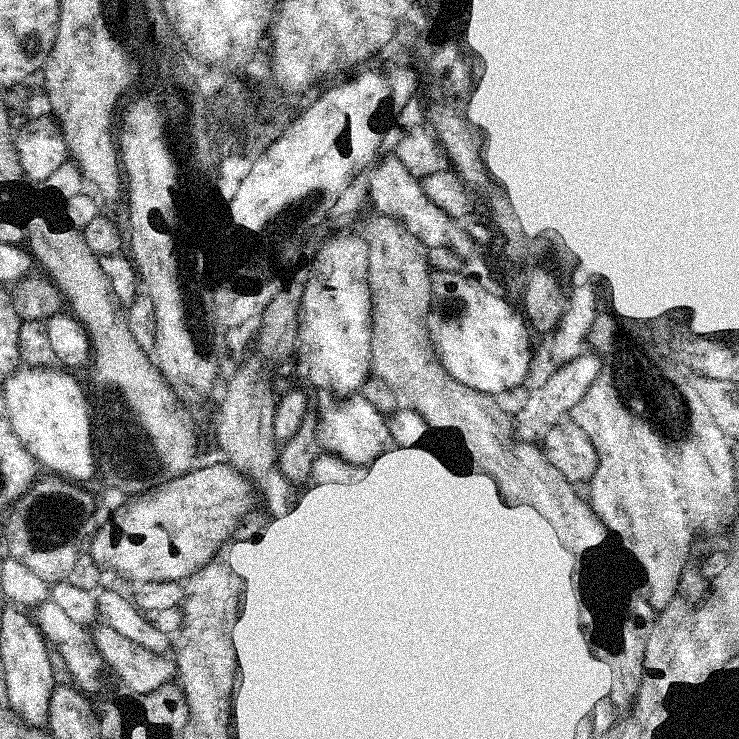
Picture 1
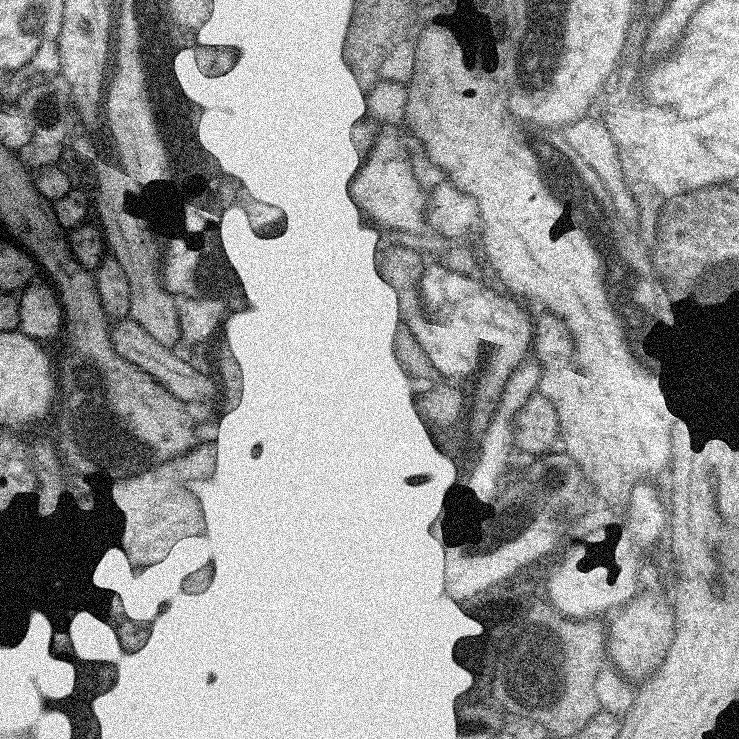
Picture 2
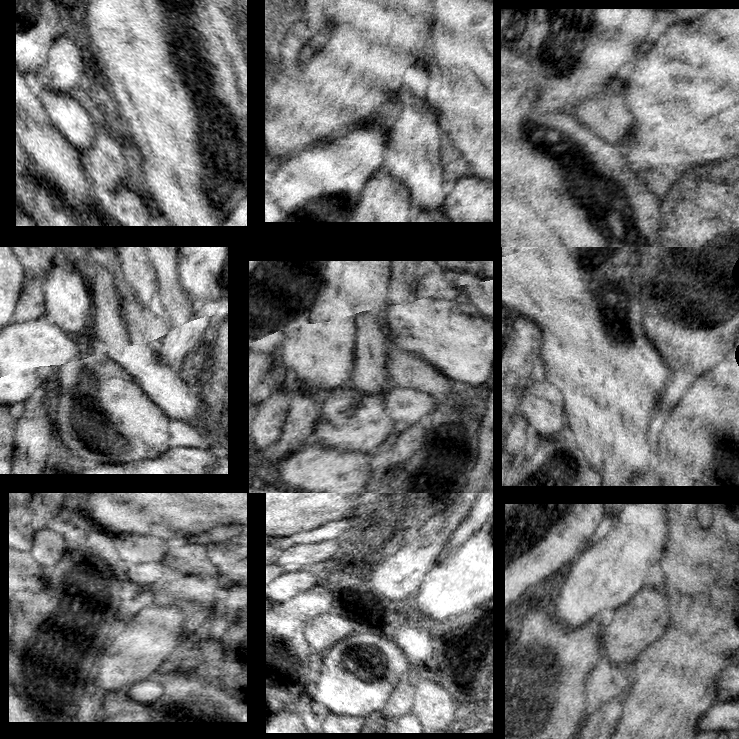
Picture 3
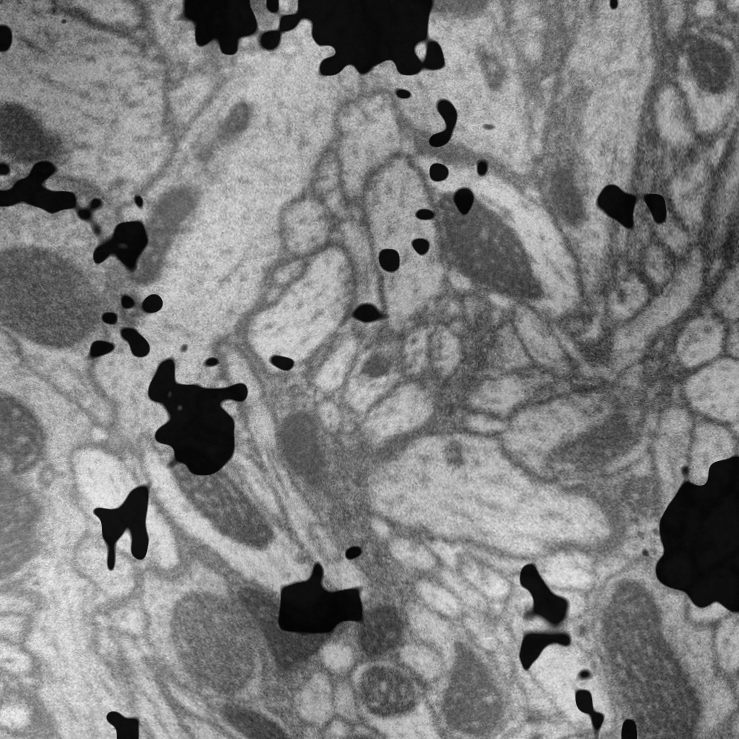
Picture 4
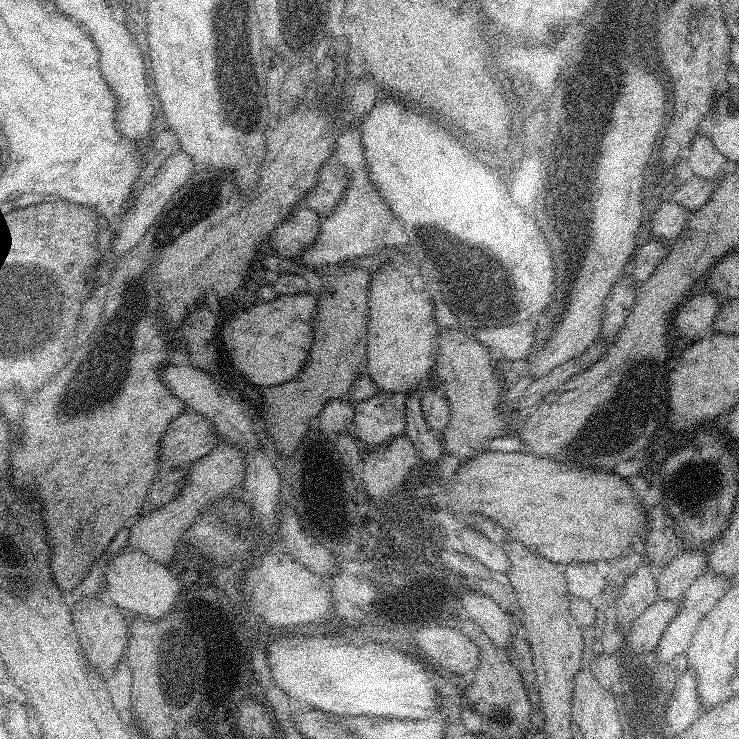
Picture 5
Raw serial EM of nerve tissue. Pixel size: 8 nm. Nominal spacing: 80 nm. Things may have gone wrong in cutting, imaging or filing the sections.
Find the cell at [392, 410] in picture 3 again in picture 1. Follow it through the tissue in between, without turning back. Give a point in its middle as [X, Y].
[409, 431]

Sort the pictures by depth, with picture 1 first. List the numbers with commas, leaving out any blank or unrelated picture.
1, 5, 2, 3, 4

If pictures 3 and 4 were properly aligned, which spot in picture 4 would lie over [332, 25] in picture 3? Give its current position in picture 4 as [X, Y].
[465, 36]

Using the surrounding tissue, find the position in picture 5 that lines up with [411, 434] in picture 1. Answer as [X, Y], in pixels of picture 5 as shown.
[333, 430]

